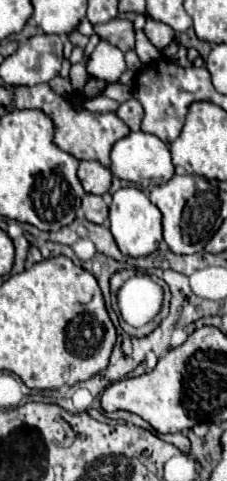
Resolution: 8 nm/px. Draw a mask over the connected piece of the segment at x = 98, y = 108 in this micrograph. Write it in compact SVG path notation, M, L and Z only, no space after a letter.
M99 96L99 98L85 100L85 108L93 110L93 112L115 112L119 108L119 102L111 100L107 96Z

